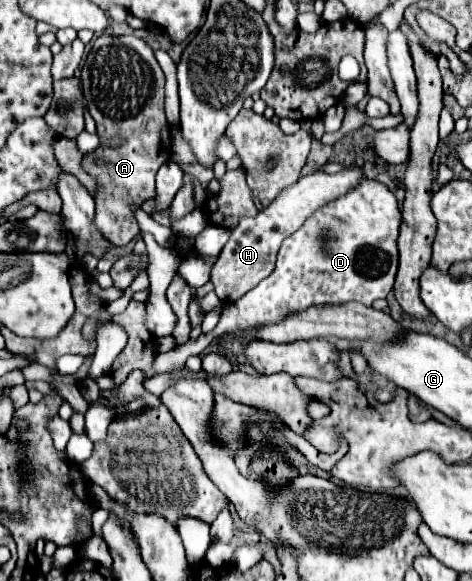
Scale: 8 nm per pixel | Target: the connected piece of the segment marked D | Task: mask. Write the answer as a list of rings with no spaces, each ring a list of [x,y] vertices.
[[[362,177],[360,183],[354,185],[346,195],[312,213],[306,223],[282,243],[274,273],[262,279],[252,291],[238,299],[238,303],[228,303],[226,315],[220,315],[220,321],[212,333],[200,335],[196,341],[182,345],[182,359],[200,355],[210,341],[226,331],[234,331],[234,327],[272,323],[310,305],[346,301],[372,305],[374,299],[386,297],[396,277],[396,239],[400,221],[402,215],[396,195],[384,183]]]

